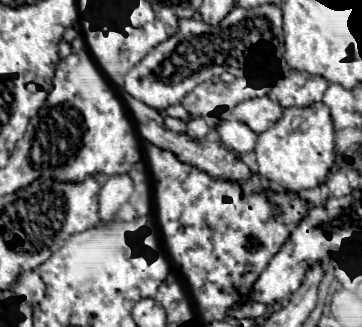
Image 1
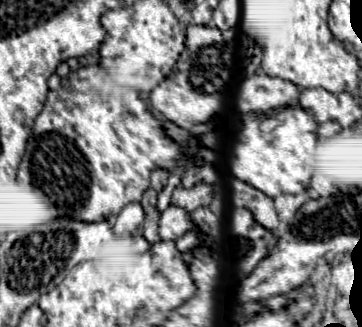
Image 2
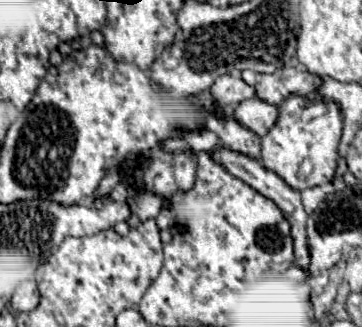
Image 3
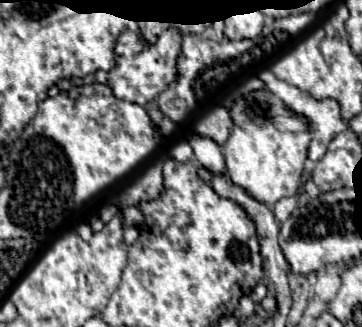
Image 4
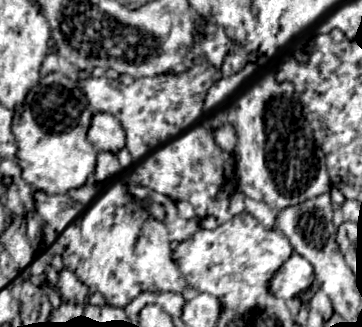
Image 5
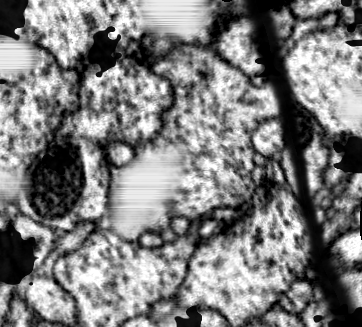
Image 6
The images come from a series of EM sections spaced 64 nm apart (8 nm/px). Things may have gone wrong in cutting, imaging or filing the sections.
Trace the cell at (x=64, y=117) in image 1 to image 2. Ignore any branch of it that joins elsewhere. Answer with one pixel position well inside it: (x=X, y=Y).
(x=95, y=137)

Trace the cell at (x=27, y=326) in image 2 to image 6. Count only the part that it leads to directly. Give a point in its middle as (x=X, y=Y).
(x=42, y=294)

